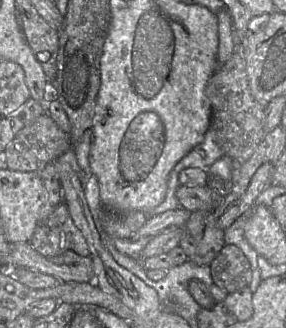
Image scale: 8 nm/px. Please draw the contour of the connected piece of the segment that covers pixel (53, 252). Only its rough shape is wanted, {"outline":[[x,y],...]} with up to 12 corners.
{"outline":[[64,201],[27,243],[44,257],[90,256]]}

